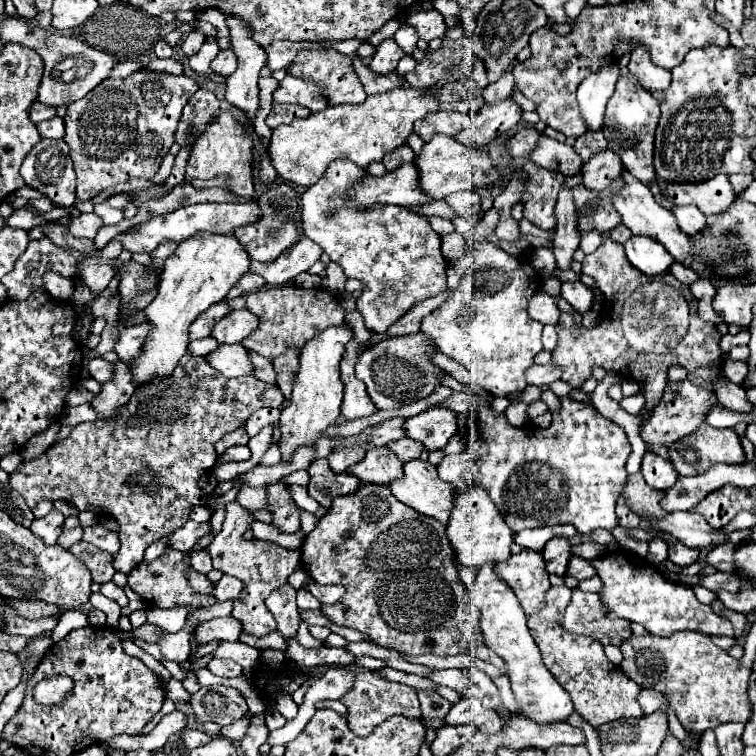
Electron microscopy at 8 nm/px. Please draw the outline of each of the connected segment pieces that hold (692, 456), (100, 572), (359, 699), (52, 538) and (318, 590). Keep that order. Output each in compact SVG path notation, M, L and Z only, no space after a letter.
M703 424L697 434L691 434L689 438L681 438L669 446L671 462L675 464L675 470L681 476L699 476L707 472L713 464L743 464L745 452L741 448L739 436L733 432L733 428L713 428L709 424Z
M77 542L69 548L69 552L73 552L77 558L81 558L85 562L85 566L91 570L93 582L97 584L105 584L113 578L115 568L113 568L113 556L109 552L103 552L95 546L89 546L87 542Z
M351 664L349 666L355 672L355 682L353 688L341 698L341 702L347 706L347 722L353 734L357 736L369 736L373 732L373 728L381 722L385 722L387 718L401 714L407 718L421 718L421 708L419 708L419 698L417 698L417 690L409 688L405 684L397 684L397 682L389 682L387 678L379 676L379 672L367 670L363 666Z
M51 510L47 516L33 520L31 532L35 536L39 536L45 544L55 544L57 538L59 538L59 534L61 534L63 520L65 520L65 516L59 510Z
M311 576L305 580L305 590L311 592L321 604L333 604L341 598L341 594L345 594L345 588L341 584L319 584Z

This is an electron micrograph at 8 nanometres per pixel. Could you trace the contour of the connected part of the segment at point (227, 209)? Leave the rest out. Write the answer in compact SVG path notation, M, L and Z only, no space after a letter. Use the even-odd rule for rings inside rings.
M227 202L227 204L195 204L195 206L185 206L185 208L177 208L169 214L163 216L155 216L149 222L137 226L131 232L125 232L121 236L121 244L123 250L129 252L151 252L155 250L159 244L163 242L183 242L187 238L193 238L199 232L209 232L209 234L231 234L235 232L239 226L247 226L253 224L261 218L261 210L257 206L257 202Z

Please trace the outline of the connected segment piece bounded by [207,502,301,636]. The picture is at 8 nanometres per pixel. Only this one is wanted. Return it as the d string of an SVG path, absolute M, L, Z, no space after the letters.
M231 502L227 506L227 516L225 516L225 522L223 522L223 530L209 544L207 552L213 560L215 570L219 570L227 576L239 578L243 582L243 590L241 590L239 598L233 602L231 616L243 624L243 632L253 634L253 636L265 636L265 634L275 630L273 614L265 608L265 598L277 586L283 586L287 582L287 578L299 568L301 554L297 550L287 550L287 548L271 544L271 542L245 540L243 534L254 520L248 510L241 508L241 504Z

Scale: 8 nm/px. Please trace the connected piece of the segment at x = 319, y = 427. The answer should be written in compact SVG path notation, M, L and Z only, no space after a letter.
M349 324L329 326L317 336L313 336L305 346L299 350L299 370L293 380L293 392L289 404L281 410L281 442L279 450L283 458L289 458L293 450L301 444L315 442L321 432L335 424L337 416L341 414L341 400L343 400L343 382L339 380L339 362L343 358L345 346L353 340L353 330Z

